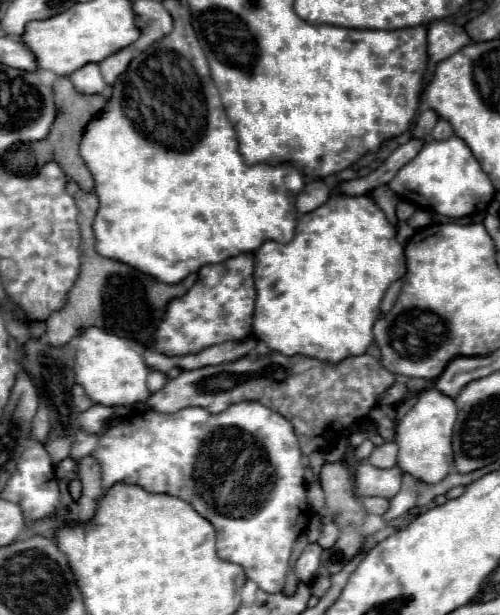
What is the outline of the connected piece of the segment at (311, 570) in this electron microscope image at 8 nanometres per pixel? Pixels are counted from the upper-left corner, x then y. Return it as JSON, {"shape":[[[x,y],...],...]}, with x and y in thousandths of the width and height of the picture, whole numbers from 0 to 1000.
{"shape":[[[616,885],[604,898],[604,904],[596,907],[592,914],[592,940],[608,950],[620,950],[628,940],[632,940],[632,927],[636,927],[636,917],[640,917],[640,901],[644,901],[644,891],[636,885]]]}

